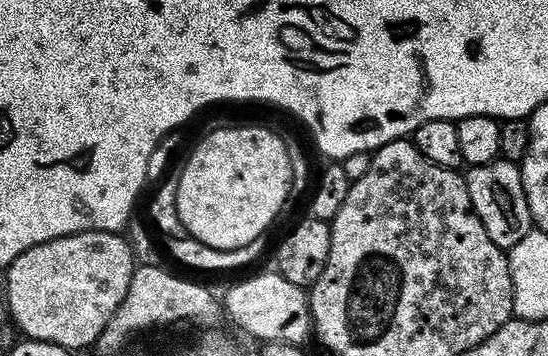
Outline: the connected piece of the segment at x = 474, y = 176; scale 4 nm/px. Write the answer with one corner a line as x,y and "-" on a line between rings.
496,159
487,164
475,164
465,173
466,185
468,186
468,198
472,198
472,206
484,226
488,230
488,238
496,242
503,250
508,250
524,238
532,227
528,214
528,198
524,198
524,182
522,181
522,169
513,160

